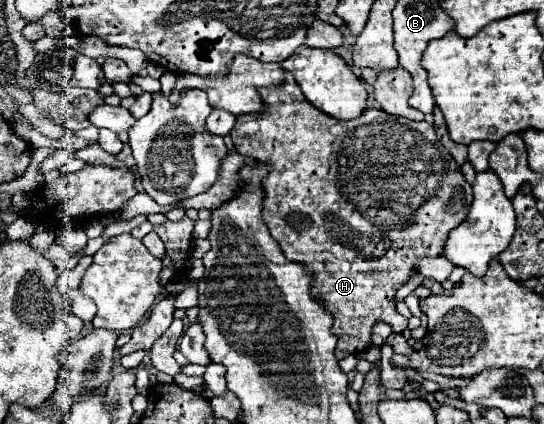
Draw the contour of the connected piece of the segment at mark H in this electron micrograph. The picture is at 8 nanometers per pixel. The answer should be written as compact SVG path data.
M286 83L278 89L260 89L260 97L264 101L264 109L260 113L250 113L250 115L240 115L236 117L236 125L232 129L232 141L234 147L240 155L256 159L264 165L270 167L270 173L262 179L262 187L264 187L264 211L262 211L262 219L270 231L270 235L278 241L282 253L286 255L288 261L294 263L304 263L308 273L314 275L312 279L312 287L310 293L312 297L320 297L322 305L326 311L332 313L334 317L334 325L332 325L332 335L338 339L336 343L336 359L344 359L346 355L358 355L362 353L366 347L370 347L370 335L372 335L372 327L379 322L385 322L391 325L393 333L403 333L407 328L408 319L398 313L395 305L396 291L400 289L400 285L414 275L414 265L422 259L422 257L438 257L444 245L444 239L448 237L448 233L458 227L464 217L468 215L468 207L472 201L472 187L464 181L456 161L452 159L452 155L442 147L442 143L438 141L434 127L426 121L416 123L410 119L396 119L394 115L388 115L384 111L378 109L366 109L364 115L360 115L360 119L352 119L348 123L344 121L336 121L330 119L328 115L324 115L322 111L316 111L316 107L312 107L298 83Z

